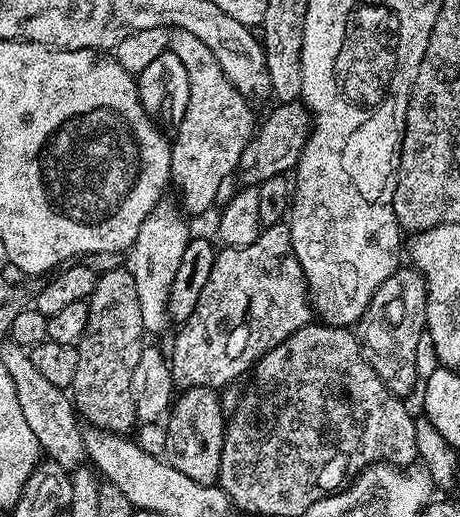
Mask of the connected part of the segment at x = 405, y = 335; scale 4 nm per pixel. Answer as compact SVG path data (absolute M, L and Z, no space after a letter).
M399 268L394 271L388 280L372 296L372 300L366 309L364 325L360 330L362 354L372 364L372 372L384 380L384 388L392 392L397 398L409 399L409 394L419 389L420 379L416 372L416 344L420 336L426 333L426 282L421 274L413 268Z

